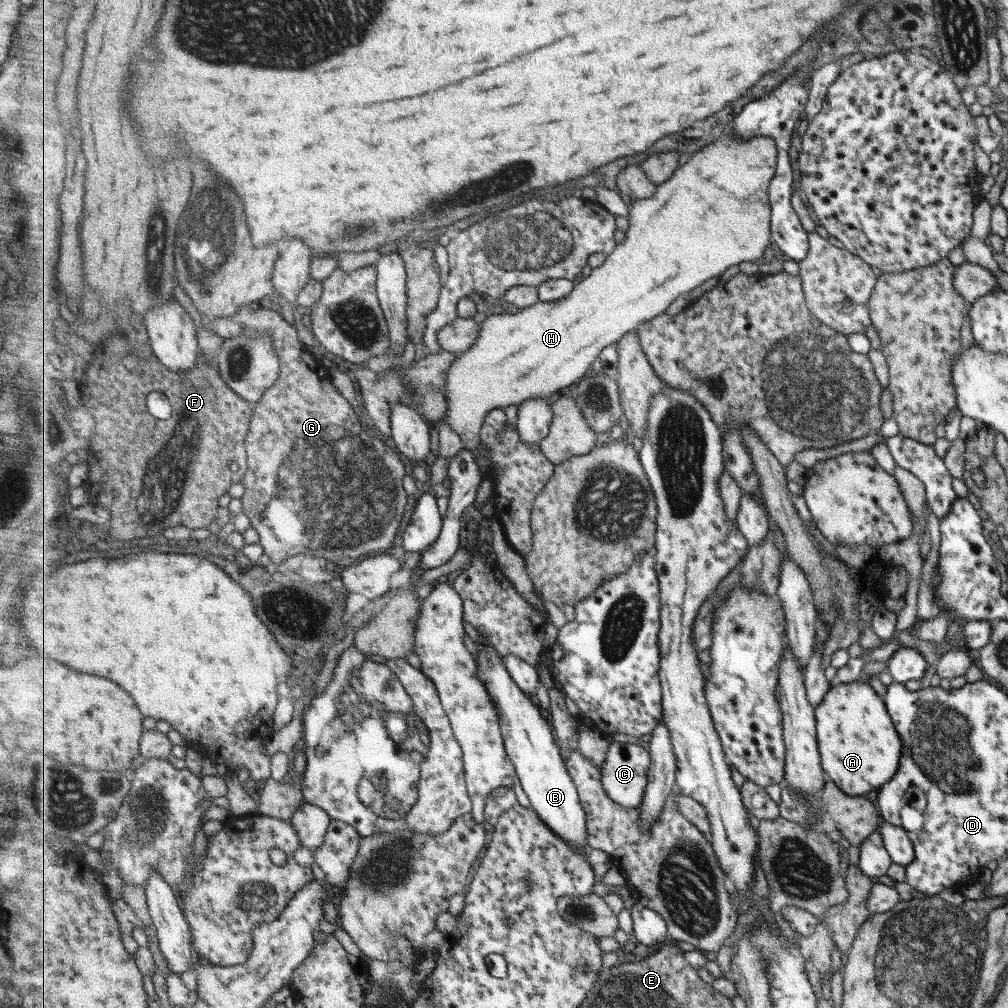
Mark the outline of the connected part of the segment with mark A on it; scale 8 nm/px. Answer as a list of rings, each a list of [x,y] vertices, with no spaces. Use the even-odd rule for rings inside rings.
[[[859,680],[847,683],[836,682],[823,694],[821,702],[815,708],[816,741],[825,779],[849,796],[866,796],[871,790],[879,790],[897,770],[897,760],[901,756],[901,742],[897,738],[896,728],[887,715],[882,697],[868,685]]]

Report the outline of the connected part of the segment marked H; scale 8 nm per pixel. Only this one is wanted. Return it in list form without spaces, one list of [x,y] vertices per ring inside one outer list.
[[[732,129],[727,130],[727,136],[719,138],[717,142],[703,147],[703,150],[697,151],[692,155],[691,159],[684,165],[681,165],[675,174],[667,180],[667,182],[660,184],[655,192],[653,198],[636,199],[631,201],[631,208],[629,212],[630,226],[625,233],[625,238],[621,243],[615,247],[615,251],[609,254],[605,263],[598,268],[592,270],[588,277],[579,281],[574,290],[567,297],[555,302],[539,302],[534,306],[524,308],[522,310],[509,310],[507,313],[494,313],[481,323],[481,334],[475,340],[475,344],[467,350],[459,353],[460,358],[454,363],[452,370],[447,375],[447,403],[449,403],[449,410],[445,414],[445,418],[441,418],[440,422],[447,423],[447,425],[454,430],[460,437],[462,442],[473,450],[473,454],[477,456],[477,461],[481,467],[489,464],[489,460],[479,454],[479,440],[481,439],[481,429],[485,419],[489,416],[489,411],[495,408],[505,408],[505,406],[521,406],[529,399],[536,399],[537,397],[548,397],[551,394],[566,393],[571,384],[575,384],[579,378],[584,378],[591,373],[591,364],[594,360],[599,359],[599,354],[604,348],[611,345],[616,345],[620,342],[624,335],[629,332],[636,331],[639,322],[648,322],[656,318],[657,315],[663,314],[673,300],[680,297],[686,297],[691,290],[695,290],[697,286],[705,284],[707,280],[721,276],[725,270],[729,270],[731,266],[739,266],[741,262],[759,262],[762,260],[763,254],[767,247],[771,245],[772,236],[772,208],[771,199],[769,199],[769,188],[771,187],[773,177],[777,174],[779,147],[777,141],[771,135],[759,135],[747,141],[739,141],[733,133]]]

